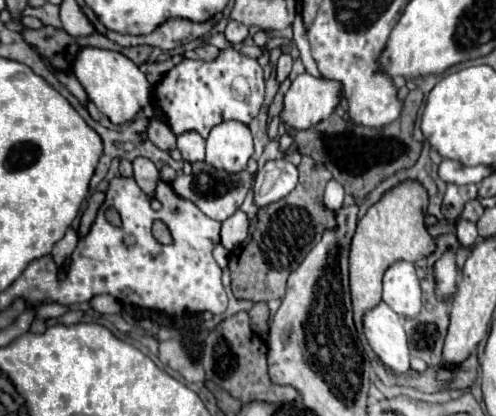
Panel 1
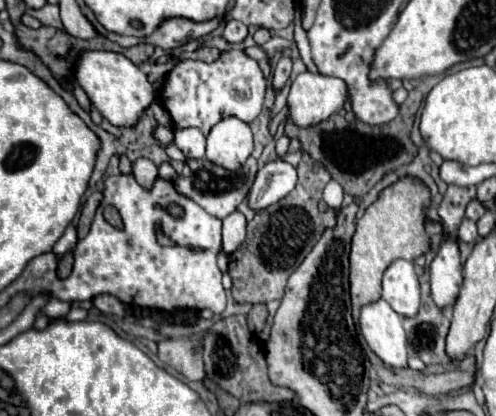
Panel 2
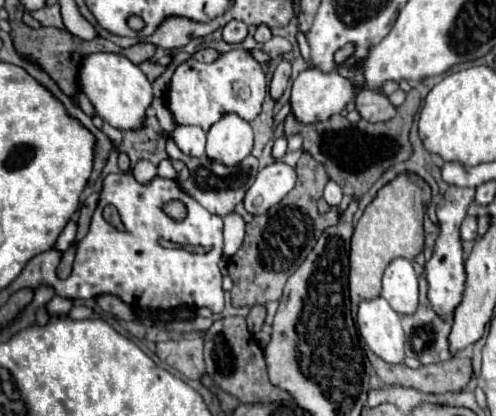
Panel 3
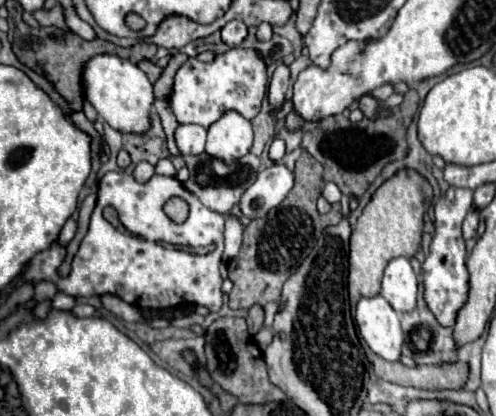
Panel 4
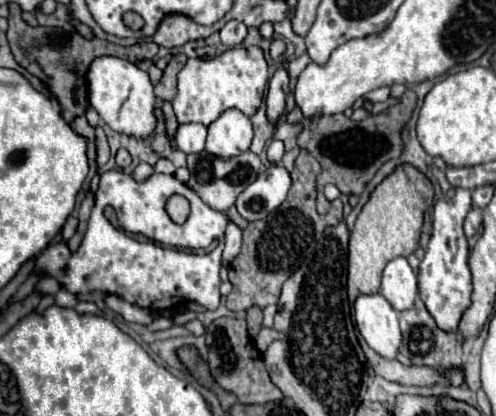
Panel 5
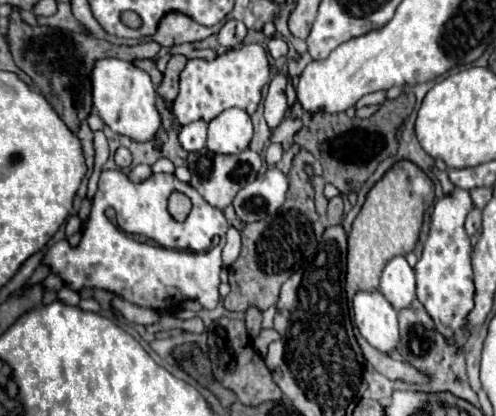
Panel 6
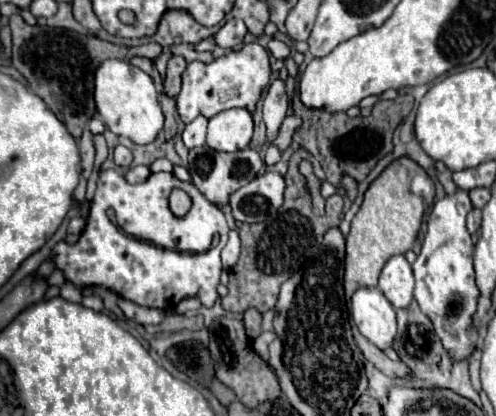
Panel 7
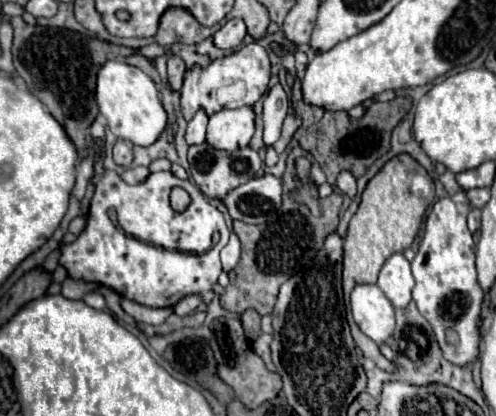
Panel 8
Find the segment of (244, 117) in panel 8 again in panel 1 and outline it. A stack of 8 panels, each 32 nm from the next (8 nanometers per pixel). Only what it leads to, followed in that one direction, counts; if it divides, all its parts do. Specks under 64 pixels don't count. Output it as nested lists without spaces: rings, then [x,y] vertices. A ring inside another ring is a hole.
[[[234,120],[212,128],[206,140],[206,162],[228,174],[244,172],[252,154],[254,146],[248,126]]]

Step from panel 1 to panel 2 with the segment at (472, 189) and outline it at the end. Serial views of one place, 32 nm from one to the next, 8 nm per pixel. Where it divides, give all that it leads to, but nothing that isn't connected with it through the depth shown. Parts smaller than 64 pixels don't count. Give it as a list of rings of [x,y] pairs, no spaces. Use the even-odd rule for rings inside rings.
[[[452,184],[448,186],[442,206],[440,206],[440,218],[442,218],[442,224],[448,232],[448,236],[456,236],[456,228],[458,228],[460,220],[464,218],[466,204],[474,198],[476,198],[476,186],[466,186],[466,188],[452,186]]]

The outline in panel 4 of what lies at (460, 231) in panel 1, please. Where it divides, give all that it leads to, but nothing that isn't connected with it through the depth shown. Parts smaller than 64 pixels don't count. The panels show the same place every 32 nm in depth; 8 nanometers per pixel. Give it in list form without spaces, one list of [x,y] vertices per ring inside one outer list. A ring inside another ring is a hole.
[[[470,212],[466,218],[464,218],[464,224],[462,224],[462,234],[466,240],[474,238],[476,236],[476,228],[478,228],[478,220],[480,216],[476,212]]]

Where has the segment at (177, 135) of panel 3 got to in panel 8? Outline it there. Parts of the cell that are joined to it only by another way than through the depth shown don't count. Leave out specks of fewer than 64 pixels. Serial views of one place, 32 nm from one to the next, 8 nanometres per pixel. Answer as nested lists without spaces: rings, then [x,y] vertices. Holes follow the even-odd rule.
[[[198,112],[190,122],[188,122],[188,128],[186,128],[186,142],[188,146],[194,146],[194,144],[204,144],[206,140],[206,124],[208,124],[208,116],[204,112]]]

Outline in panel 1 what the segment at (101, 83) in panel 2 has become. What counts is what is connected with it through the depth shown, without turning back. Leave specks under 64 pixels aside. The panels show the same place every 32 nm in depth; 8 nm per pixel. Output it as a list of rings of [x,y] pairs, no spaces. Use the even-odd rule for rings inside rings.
[[[82,48],[72,64],[74,76],[80,80],[88,98],[98,106],[102,114],[110,118],[112,124],[126,124],[134,120],[142,106],[152,100],[152,86],[146,80],[146,74],[124,54],[102,50],[102,48]]]

